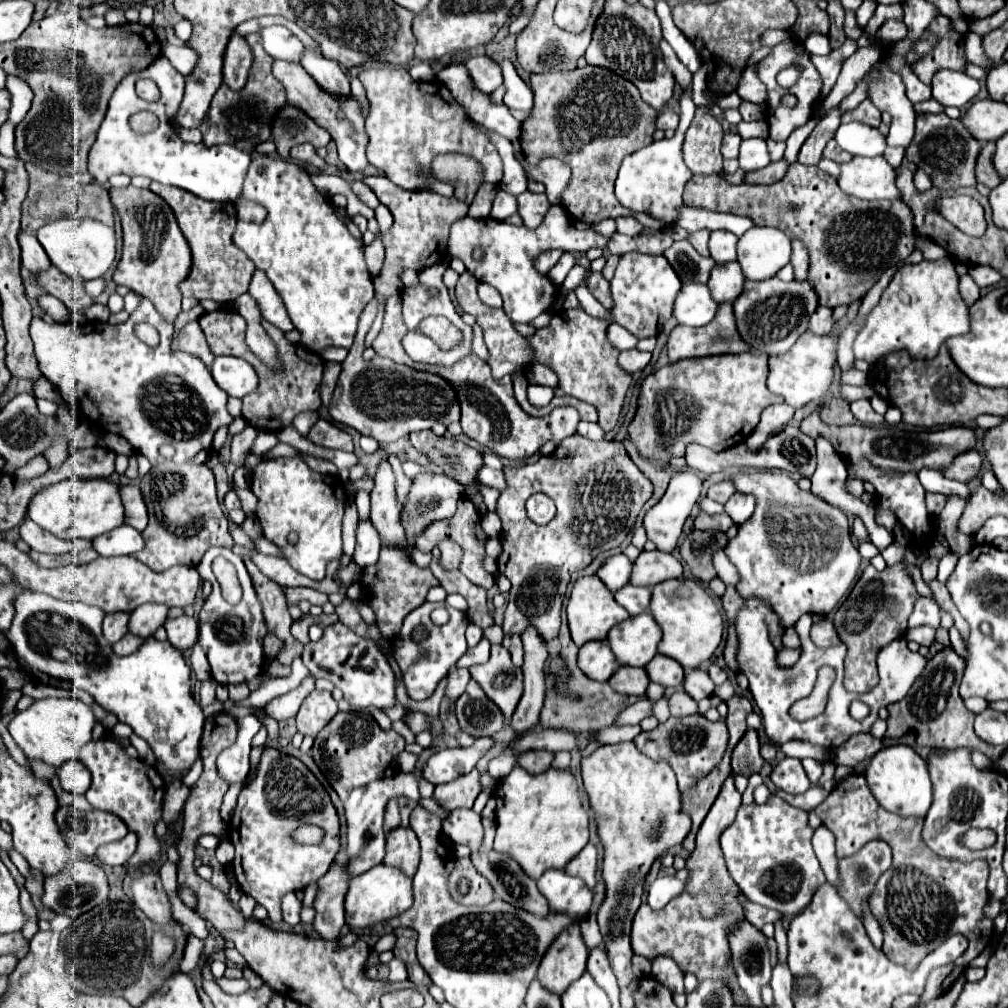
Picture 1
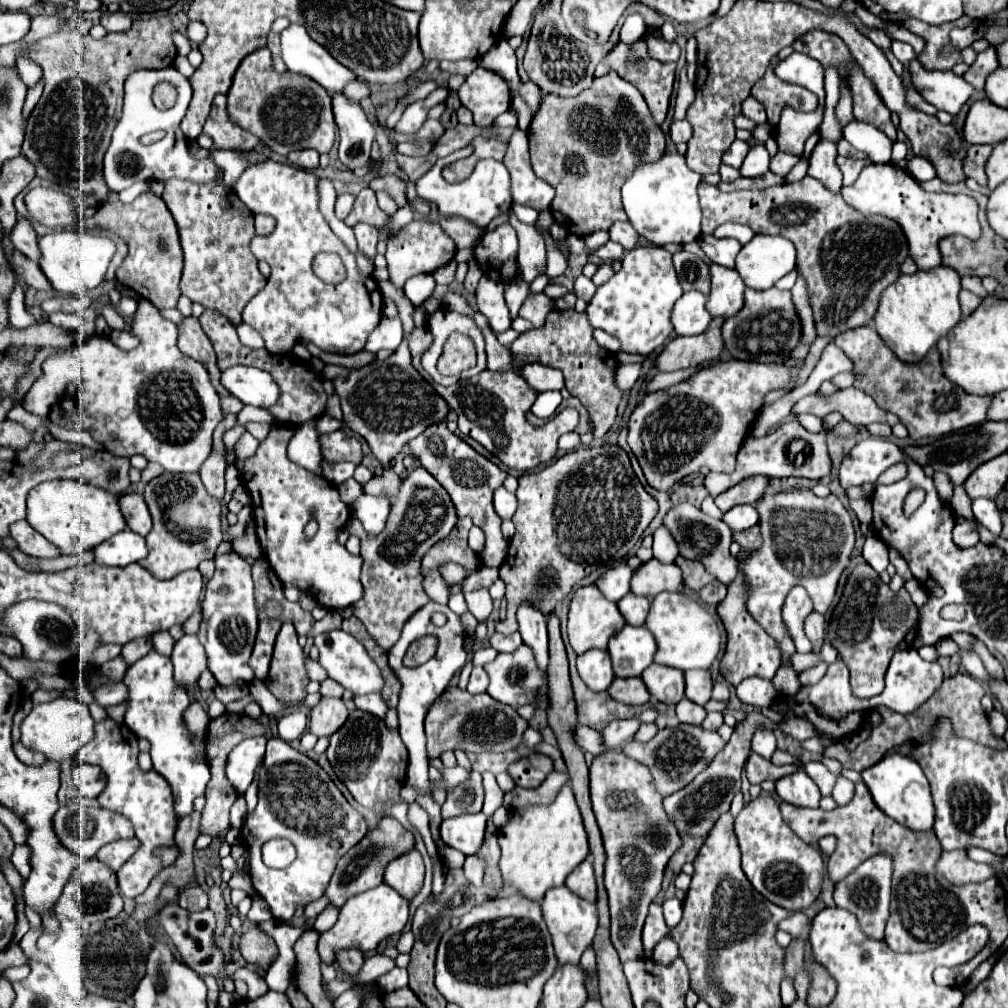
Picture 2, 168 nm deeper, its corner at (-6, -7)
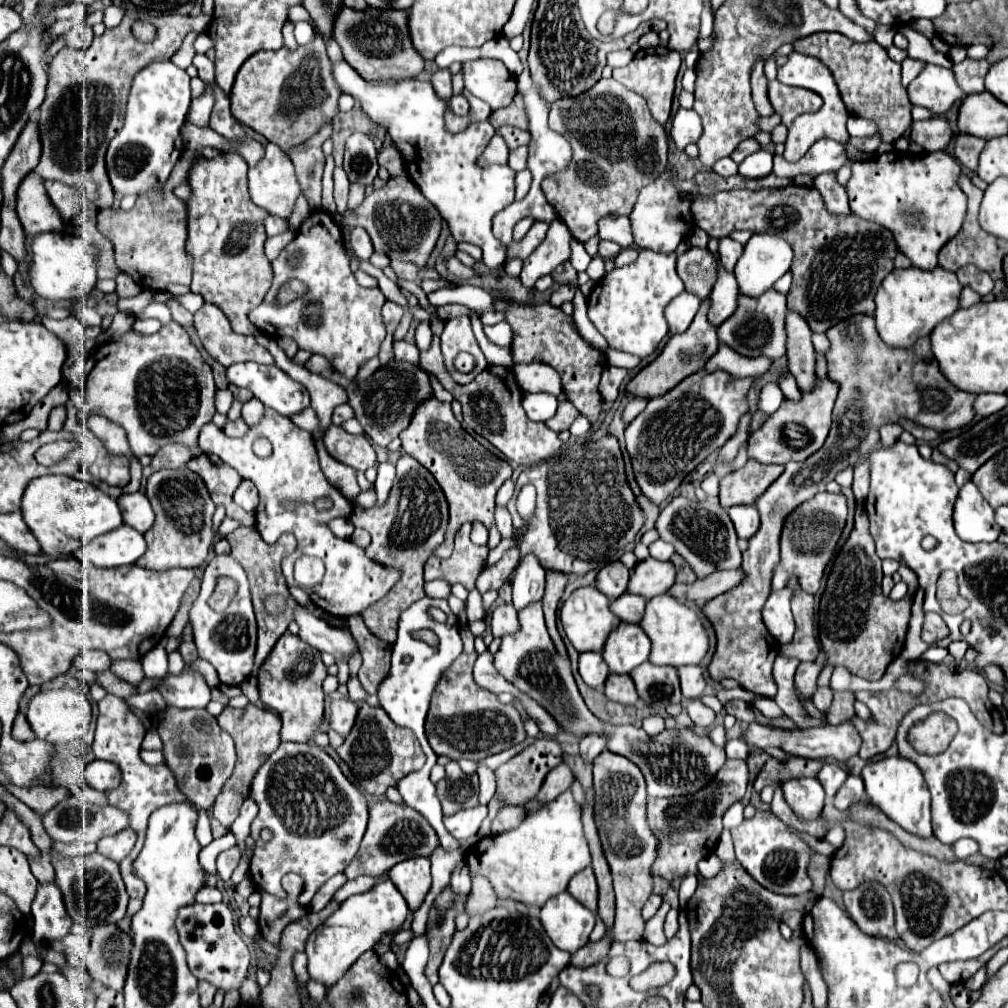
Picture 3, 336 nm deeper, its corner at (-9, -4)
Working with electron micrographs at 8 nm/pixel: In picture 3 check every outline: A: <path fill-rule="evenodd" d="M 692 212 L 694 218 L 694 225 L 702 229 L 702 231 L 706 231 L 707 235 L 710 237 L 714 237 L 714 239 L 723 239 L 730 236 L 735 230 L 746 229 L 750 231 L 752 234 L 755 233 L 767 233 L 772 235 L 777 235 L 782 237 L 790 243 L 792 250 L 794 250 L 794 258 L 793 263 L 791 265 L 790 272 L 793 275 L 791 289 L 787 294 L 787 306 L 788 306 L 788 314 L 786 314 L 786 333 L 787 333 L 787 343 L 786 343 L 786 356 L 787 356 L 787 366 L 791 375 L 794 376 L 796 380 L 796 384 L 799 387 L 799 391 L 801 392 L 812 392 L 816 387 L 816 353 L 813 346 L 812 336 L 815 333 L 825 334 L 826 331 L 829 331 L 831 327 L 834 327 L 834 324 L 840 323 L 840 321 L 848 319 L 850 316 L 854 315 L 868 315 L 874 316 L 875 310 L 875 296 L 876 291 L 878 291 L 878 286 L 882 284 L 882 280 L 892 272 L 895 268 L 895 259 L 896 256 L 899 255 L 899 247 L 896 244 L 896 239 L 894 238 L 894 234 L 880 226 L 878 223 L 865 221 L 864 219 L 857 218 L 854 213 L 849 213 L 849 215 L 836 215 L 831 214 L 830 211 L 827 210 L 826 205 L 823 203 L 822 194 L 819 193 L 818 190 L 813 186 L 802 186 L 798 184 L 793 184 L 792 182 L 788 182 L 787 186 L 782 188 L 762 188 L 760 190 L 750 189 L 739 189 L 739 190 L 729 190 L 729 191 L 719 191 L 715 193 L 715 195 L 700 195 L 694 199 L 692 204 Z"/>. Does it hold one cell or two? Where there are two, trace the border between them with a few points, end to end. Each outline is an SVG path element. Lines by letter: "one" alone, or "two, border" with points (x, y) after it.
A: two, border (789, 310), (795, 310), (805, 320), (813, 333)

